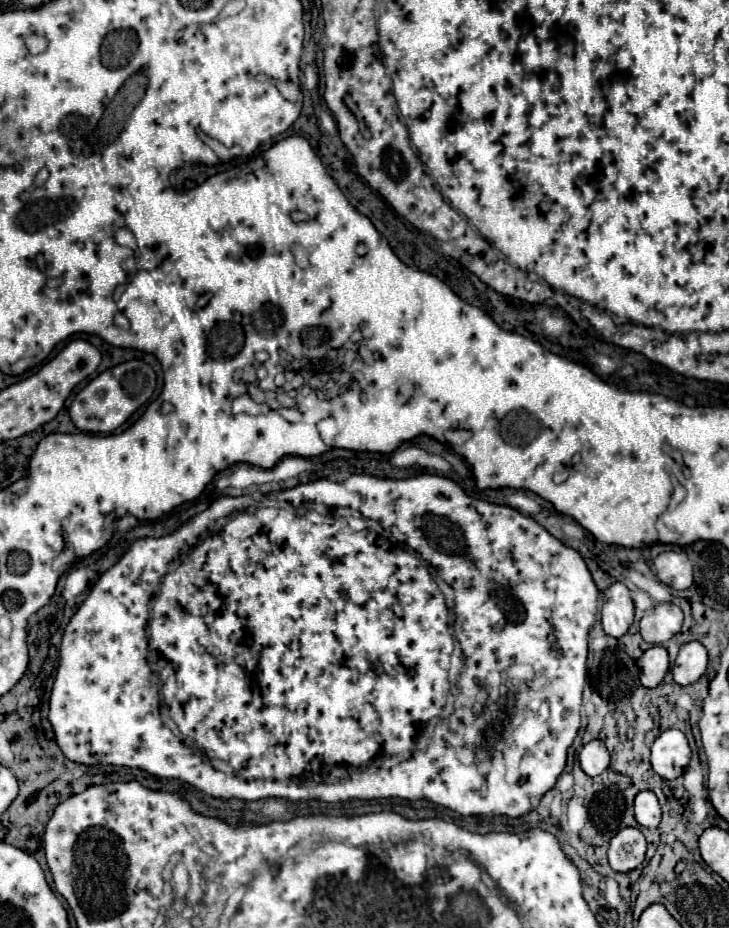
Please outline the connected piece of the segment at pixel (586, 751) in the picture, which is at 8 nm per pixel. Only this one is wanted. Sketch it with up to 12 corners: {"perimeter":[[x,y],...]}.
{"perimeter":[[602,740],[588,742],[580,766],[588,776],[608,770],[610,754]]}

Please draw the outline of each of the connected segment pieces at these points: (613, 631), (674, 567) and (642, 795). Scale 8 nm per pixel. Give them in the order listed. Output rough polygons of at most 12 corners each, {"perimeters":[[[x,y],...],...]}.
{"perimeters":[[[616,582],[604,592],[602,626],[620,638],[634,620],[630,590]],[[662,552],[654,560],[660,582],[676,590],[692,584],[684,552]],[[654,792],[636,794],[634,814],[644,828],[658,828],[660,804]]]}

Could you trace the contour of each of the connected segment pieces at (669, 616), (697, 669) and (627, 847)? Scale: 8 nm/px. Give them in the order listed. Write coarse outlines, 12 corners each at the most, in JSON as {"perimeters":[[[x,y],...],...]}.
{"perimeters":[[[664,602],[644,614],[640,634],[662,644],[682,628],[682,610]],[[700,642],[680,648],[672,668],[680,686],[700,680],[708,652]],[[624,828],[608,848],[616,872],[644,862],[646,838],[638,828]]]}

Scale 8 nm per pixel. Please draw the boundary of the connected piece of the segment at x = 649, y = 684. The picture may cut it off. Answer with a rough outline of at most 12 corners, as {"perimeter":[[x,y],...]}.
{"perimeter":[[648,648],[638,660],[640,682],[656,688],[668,672],[668,652]]}

